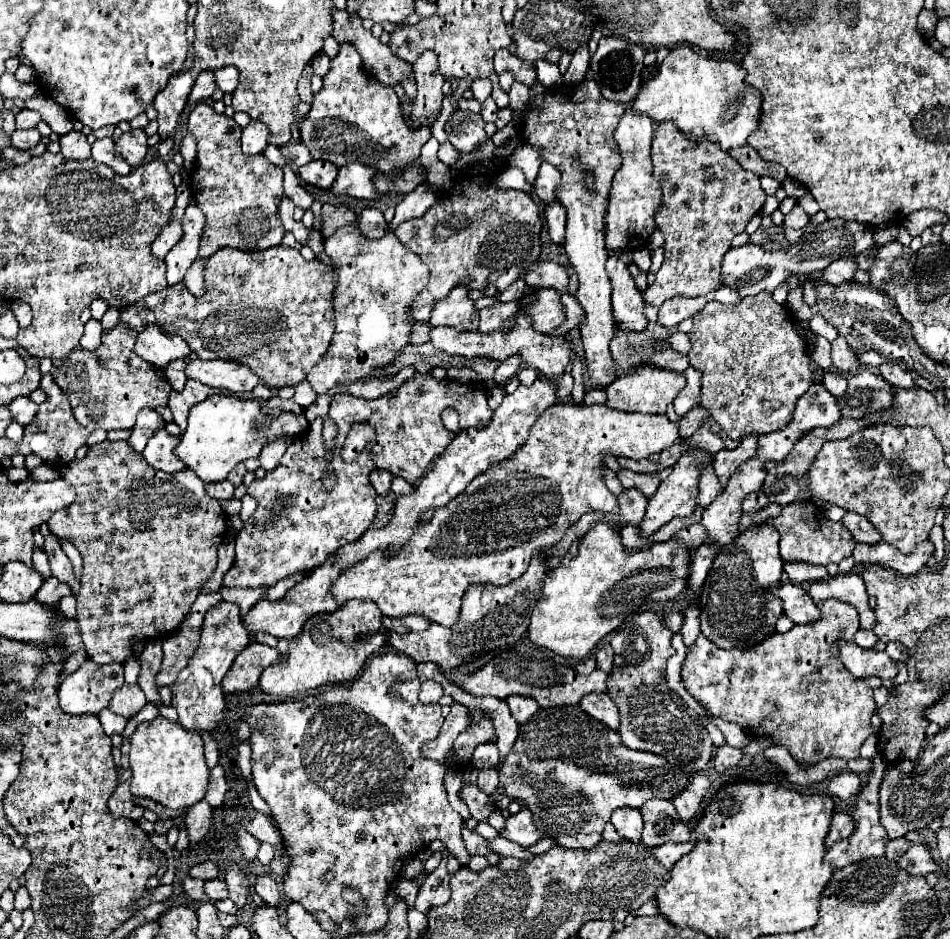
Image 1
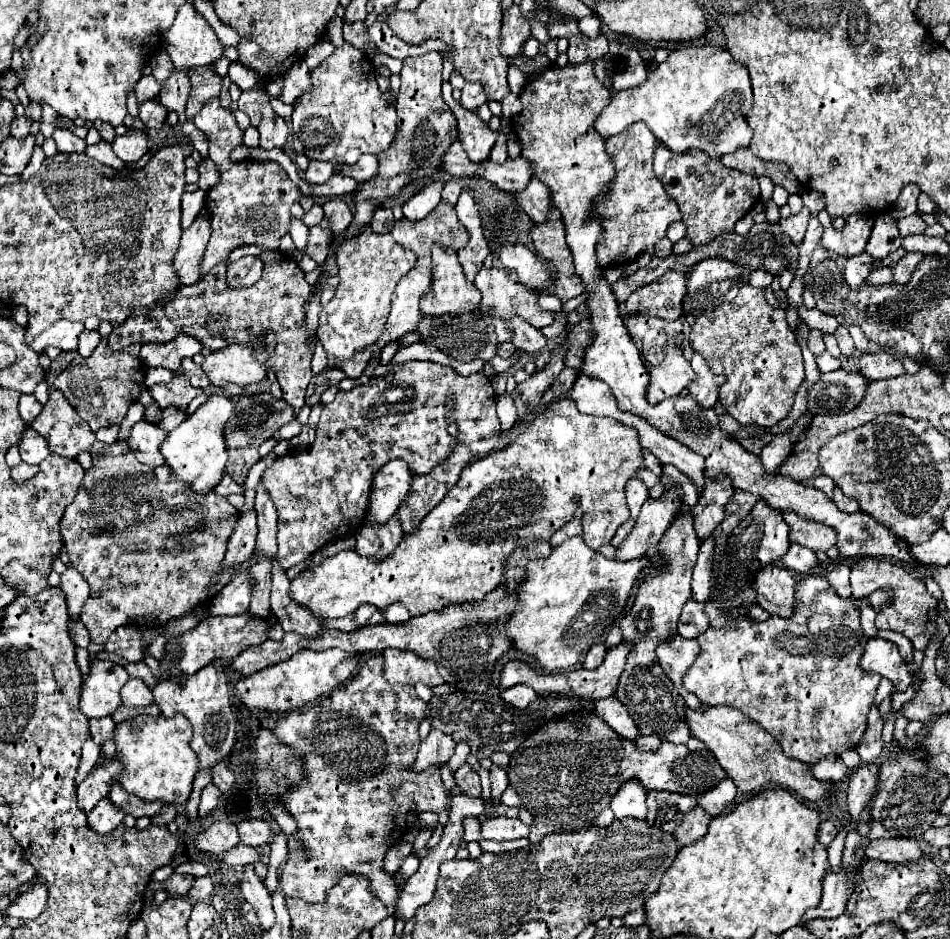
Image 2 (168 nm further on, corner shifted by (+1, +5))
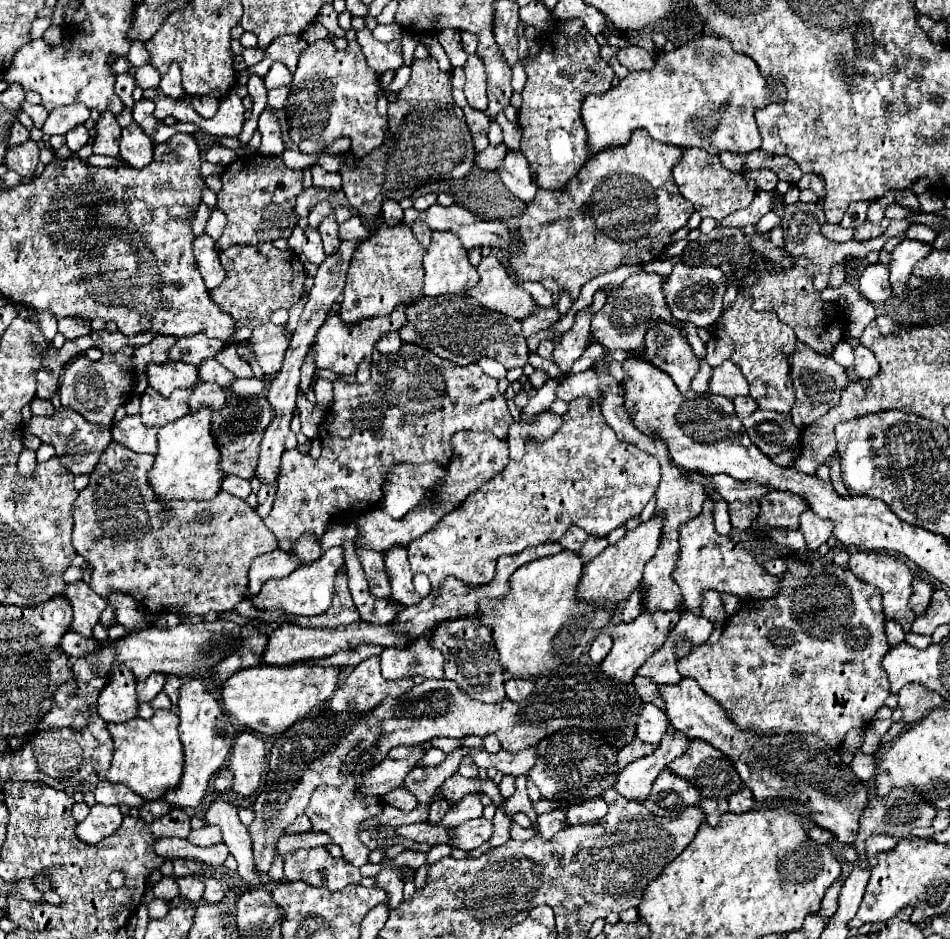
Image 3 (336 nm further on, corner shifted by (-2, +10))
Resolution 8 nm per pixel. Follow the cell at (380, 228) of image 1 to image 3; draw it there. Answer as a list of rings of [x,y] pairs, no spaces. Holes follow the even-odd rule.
[[[384,200],[382,214],[384,214],[388,226],[396,226],[396,224],[402,222],[402,208],[400,208],[400,204],[396,200]]]

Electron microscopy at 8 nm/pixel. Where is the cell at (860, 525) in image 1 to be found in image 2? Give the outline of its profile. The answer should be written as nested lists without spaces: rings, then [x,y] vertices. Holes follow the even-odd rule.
[[[835,487],[835,495],[833,495],[833,503],[839,507],[839,511],[845,511],[845,513],[857,513],[859,511],[859,505],[857,501],[845,497],[837,487]]]

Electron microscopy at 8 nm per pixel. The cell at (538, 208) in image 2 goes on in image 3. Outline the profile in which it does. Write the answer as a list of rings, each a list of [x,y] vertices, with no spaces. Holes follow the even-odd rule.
[[[506,150],[504,162],[498,168],[498,174],[504,182],[504,186],[522,202],[528,204],[532,196],[536,194],[536,186],[532,182],[532,172],[528,168],[528,162],[520,150]]]

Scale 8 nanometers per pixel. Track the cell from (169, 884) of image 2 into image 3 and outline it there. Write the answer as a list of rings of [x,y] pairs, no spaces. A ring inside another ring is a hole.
[[[164,876],[164,878],[160,880],[160,884],[156,884],[156,886],[152,888],[152,892],[154,892],[156,898],[162,898],[162,900],[166,900],[166,902],[170,902],[172,898],[176,898],[176,896],[178,896],[178,888],[176,888],[174,876]]]

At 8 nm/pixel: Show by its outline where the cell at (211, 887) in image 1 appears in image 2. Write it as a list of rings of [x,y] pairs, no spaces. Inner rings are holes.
[[[197,877],[193,889],[189,889],[189,897],[195,901],[207,901],[211,893],[213,893],[213,883],[209,883],[207,877]]]

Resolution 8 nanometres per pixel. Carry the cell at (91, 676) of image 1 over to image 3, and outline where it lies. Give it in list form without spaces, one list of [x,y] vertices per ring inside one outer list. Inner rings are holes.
[[[120,666],[112,672],[112,680],[98,698],[98,714],[106,722],[128,722],[138,716],[136,678],[128,668]]]

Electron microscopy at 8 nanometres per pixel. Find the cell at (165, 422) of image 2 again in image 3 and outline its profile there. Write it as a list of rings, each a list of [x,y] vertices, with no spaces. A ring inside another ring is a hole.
[[[204,382],[200,386],[194,388],[192,398],[190,398],[190,412],[198,412],[202,408],[210,408],[210,410],[220,410],[222,404],[226,400],[224,390],[218,384],[212,382]]]

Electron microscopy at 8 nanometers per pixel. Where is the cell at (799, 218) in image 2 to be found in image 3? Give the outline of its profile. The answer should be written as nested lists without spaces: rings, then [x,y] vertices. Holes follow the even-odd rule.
[[[796,202],[796,204],[786,206],[784,216],[782,216],[782,230],[784,230],[784,250],[792,256],[808,256],[812,260],[816,290],[826,288],[828,276],[830,276],[834,264],[842,264],[850,258],[864,260],[868,256],[868,252],[880,252],[882,244],[886,242],[886,236],[876,236],[868,242],[858,242],[858,240],[832,242],[832,240],[824,238],[824,234],[820,232],[820,224],[816,220],[816,204],[804,204],[804,202]]]

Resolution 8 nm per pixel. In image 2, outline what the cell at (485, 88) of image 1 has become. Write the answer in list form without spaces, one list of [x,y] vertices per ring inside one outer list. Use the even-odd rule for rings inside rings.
[[[467,83],[467,85],[463,87],[461,105],[463,105],[465,109],[475,111],[475,109],[477,109],[479,105],[483,105],[483,103],[487,103],[487,95],[485,95],[483,85],[479,85],[479,83]]]

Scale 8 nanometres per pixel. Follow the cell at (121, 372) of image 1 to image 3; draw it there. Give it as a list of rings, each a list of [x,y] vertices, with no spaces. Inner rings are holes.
[[[122,348],[116,354],[104,354],[98,362],[88,360],[84,354],[76,356],[62,372],[60,378],[60,388],[58,388],[58,396],[62,406],[76,410],[78,414],[82,414],[88,422],[92,424],[104,424],[110,426],[114,412],[118,406],[126,404],[130,400],[130,392],[132,392],[132,352],[134,348]]]

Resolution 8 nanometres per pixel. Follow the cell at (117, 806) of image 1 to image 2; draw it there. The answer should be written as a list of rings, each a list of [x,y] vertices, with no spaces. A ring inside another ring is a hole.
[[[103,797],[87,815],[87,821],[91,825],[93,831],[105,835],[105,833],[111,833],[125,817],[125,811],[115,807],[109,797]]]

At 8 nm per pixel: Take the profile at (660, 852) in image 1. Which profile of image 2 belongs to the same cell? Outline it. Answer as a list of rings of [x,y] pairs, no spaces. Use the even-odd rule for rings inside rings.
[[[697,807],[693,813],[689,813],[689,817],[683,821],[683,825],[679,829],[675,829],[677,845],[681,845],[681,847],[691,845],[693,841],[699,841],[701,837],[705,837],[709,821],[711,821],[711,817],[703,809]]]

